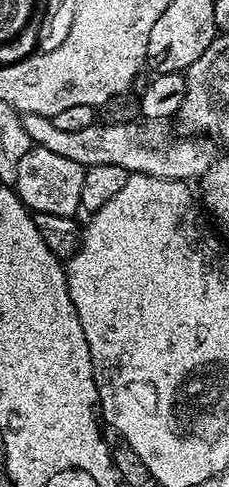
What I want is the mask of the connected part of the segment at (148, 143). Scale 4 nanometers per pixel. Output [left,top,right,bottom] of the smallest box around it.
[22,114,213,182]

